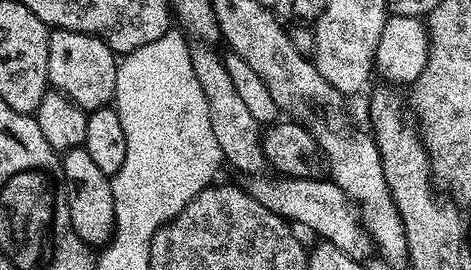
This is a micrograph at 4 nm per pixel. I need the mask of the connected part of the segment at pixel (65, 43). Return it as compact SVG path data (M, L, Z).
M64 28L50 33L47 79L54 91L65 93L77 106L85 110L108 107L115 99L118 69L116 53L101 38Z

